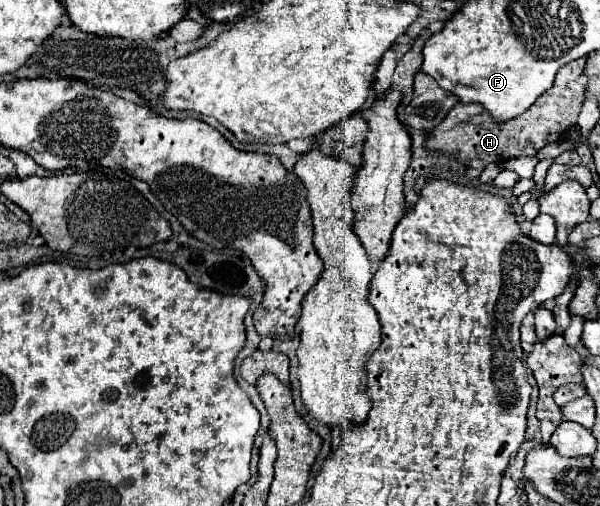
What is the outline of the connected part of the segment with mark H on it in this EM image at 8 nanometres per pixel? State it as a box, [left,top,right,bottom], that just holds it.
[426,59,584,171]

